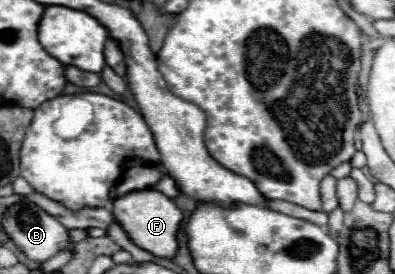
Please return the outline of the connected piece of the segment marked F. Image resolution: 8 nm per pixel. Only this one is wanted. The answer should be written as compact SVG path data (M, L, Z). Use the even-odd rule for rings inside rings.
M153 188L141 190L141 192L129 192L113 202L113 214L115 214L115 220L129 234L129 238L143 250L159 258L173 258L177 254L177 248L179 248L177 232L183 220L183 212L163 192Z

